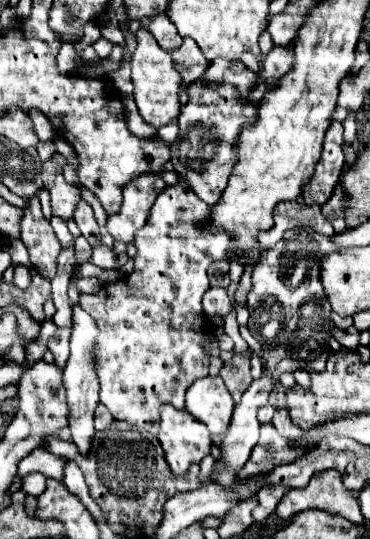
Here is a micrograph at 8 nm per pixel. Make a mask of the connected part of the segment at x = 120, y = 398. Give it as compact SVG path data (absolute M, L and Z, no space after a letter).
M179 180L179 184L175 186L167 186L163 192L159 192L153 208L151 208L151 216L147 220L147 224L135 234L135 248L137 248L137 256L135 256L135 270L133 274L117 280L115 284L105 284L97 294L81 294L79 296L79 302L83 304L83 308L95 316L97 324L99 324L99 344L95 346L95 362L97 362L97 376L99 376L99 400L101 404L105 404L109 408L109 412L113 414L115 420L127 420L127 422L133 422L133 424L139 424L145 432L151 432L151 436L157 436L159 434L159 408L163 404L171 404L179 410L185 408L185 392L187 388L197 380L197 378L203 378L209 374L209 354L205 352L203 348L203 342L205 338L209 336L211 332L211 326L207 322L207 316L203 312L203 306L201 306L201 298L203 294L209 290L209 276L207 276L207 268L217 262L217 260L223 260L227 258L227 252L231 248L231 236L223 230L211 234L207 230L207 220L211 216L211 210L207 208L207 204L203 204L203 200L199 200L199 196L195 196L195 192L189 188L189 184L185 180Z

